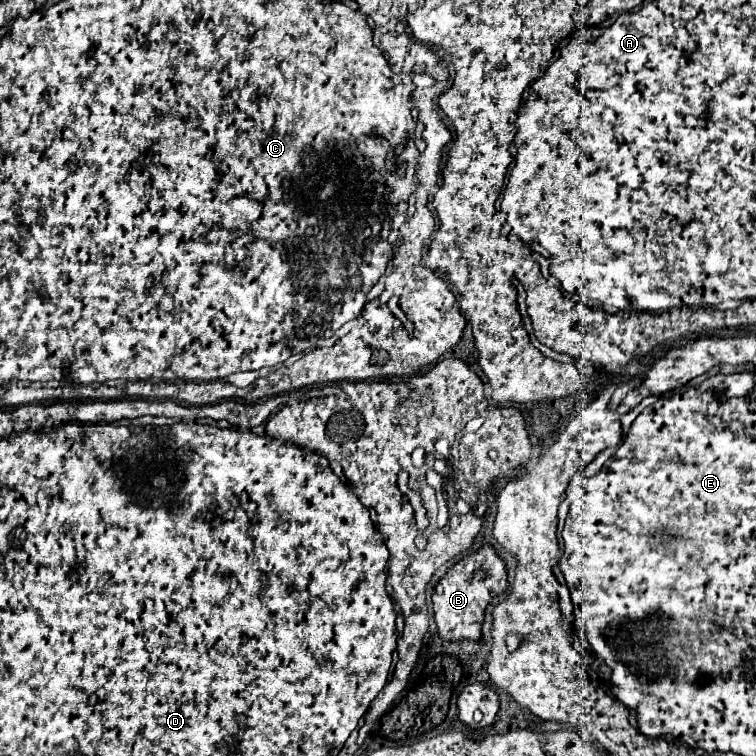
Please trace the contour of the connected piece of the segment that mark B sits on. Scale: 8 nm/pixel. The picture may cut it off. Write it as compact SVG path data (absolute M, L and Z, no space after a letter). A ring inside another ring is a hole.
M485 544L479 552L463 558L453 568L447 570L447 574L439 580L433 592L433 612L437 622L437 632L447 642L459 642L459 640L479 640L481 638L481 626L485 620L485 610L489 602L503 594L507 590L507 570L505 562L497 556L497 552ZM481 570L485 572L485 578L475 580L473 574Z

